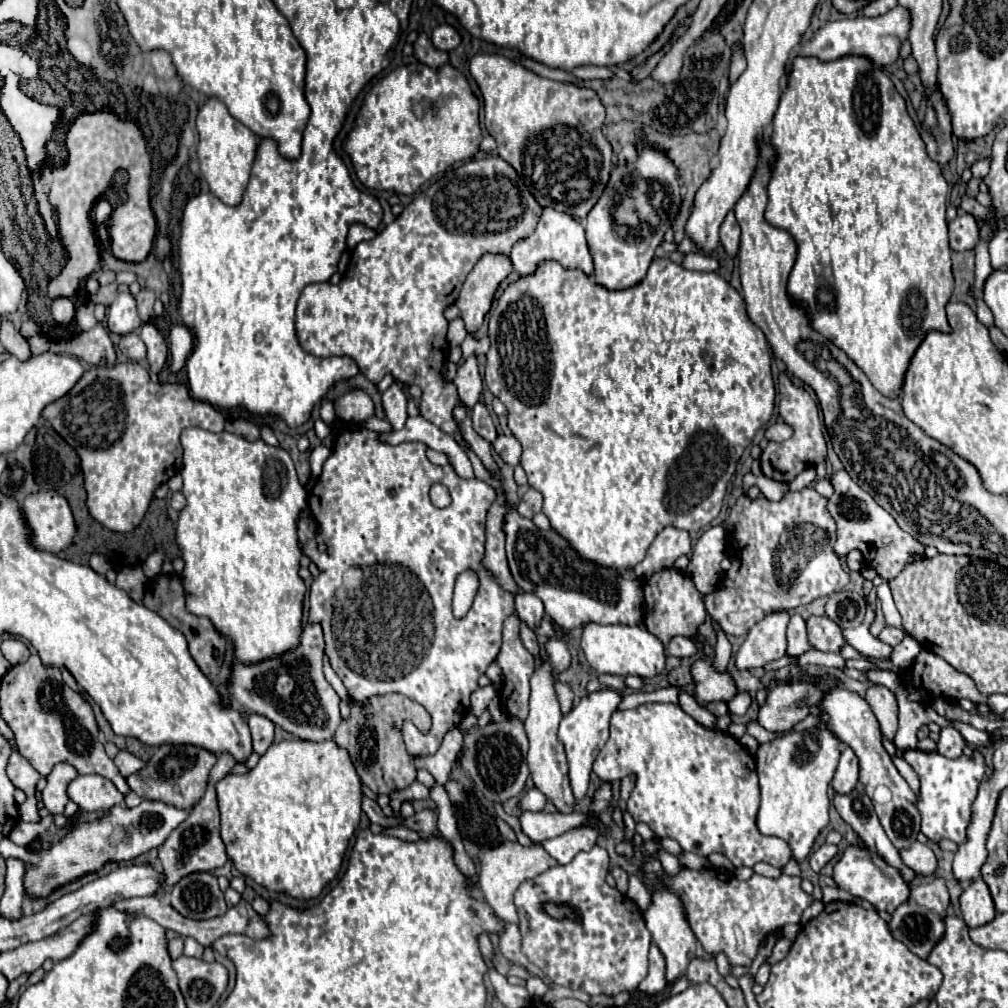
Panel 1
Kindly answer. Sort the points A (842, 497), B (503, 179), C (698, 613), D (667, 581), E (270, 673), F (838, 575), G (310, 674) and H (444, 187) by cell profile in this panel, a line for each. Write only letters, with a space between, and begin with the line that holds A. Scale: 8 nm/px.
A
B H
C D
E G
F

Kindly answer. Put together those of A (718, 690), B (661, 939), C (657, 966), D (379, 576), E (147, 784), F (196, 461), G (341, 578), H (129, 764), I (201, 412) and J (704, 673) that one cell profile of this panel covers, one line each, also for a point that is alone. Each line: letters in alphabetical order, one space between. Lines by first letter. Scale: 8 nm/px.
A J
B
C
D G
E
F
H
I

